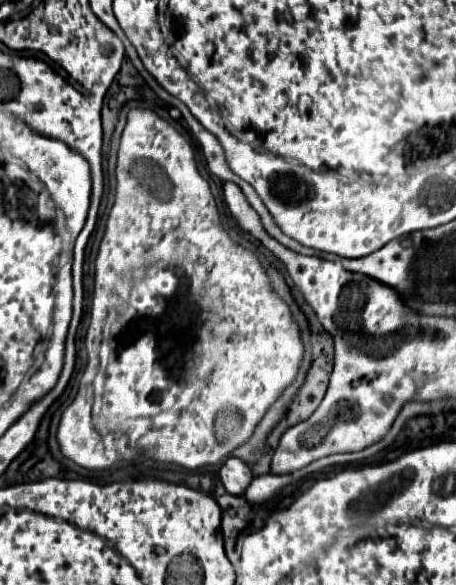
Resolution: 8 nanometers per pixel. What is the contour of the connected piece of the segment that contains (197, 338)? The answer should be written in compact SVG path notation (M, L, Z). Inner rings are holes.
M131 108L127 112L127 122L125 122L125 130L121 134L121 146L119 146L119 160L117 160L117 168L115 168L115 180L117 180L117 190L115 190L115 204L109 212L109 218L107 218L107 224L105 224L105 234L103 234L103 240L99 244L99 252L97 252L97 258L95 258L95 287L92 297L92 305L90 310L90 324L87 330L87 336L84 338L84 345L87 351L87 368L84 369L82 376L79 381L79 390L77 390L77 396L75 400L65 408L65 412L61 414L61 420L59 420L59 428L57 428L57 442L59 442L59 448L63 452L63 456L67 456L69 460L73 460L75 464L87 468L87 470L105 470L105 468L111 468L115 462L120 460L133 460L137 457L144 457L149 459L155 459L159 462L171 462L171 464L177 464L181 468L187 468L187 470L198 470L207 465L215 465L221 463L223 458L227 458L235 448L239 448L241 444L245 444L253 432L255 432L255 426L261 422L261 418L265 416L265 412L271 408L271 404L281 396L281 392L291 386L299 374L299 368L301 368L301 358L303 358L303 344L301 344L301 330L299 330L299 324L295 322L293 318L293 312L291 308L279 298L279 294L275 292L265 268L261 266L261 262L257 260L257 256L249 250L245 250L241 244L233 242L228 232L221 226L221 218L219 218L219 210L217 209L215 198L211 194L211 188L207 184L207 180L201 176L195 159L195 152L188 140L185 140L169 122L165 122L163 118L159 118L153 110L149 108ZM121 278L121 283L116 285L116 296L113 294L113 286L115 286L115 280Z

